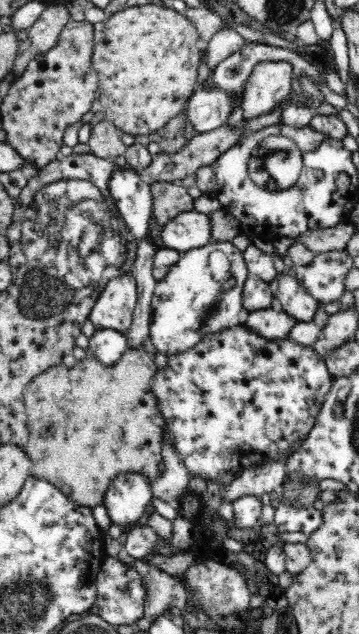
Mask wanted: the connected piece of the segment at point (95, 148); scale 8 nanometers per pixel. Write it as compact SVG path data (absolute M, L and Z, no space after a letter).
M108 119L95 123L91 130L91 138L87 142L90 153L112 161L122 159L127 146L121 140L121 133L123 132Z

